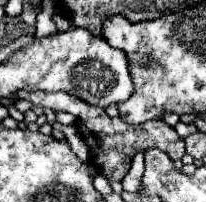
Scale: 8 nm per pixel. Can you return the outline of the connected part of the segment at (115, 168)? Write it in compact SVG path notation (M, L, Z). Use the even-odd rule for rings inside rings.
M33 92L33 94L27 94L27 100L31 104L39 104L39 106L51 108L55 112L69 112L69 114L73 114L75 116L73 126L79 128L79 134L81 134L81 138L85 140L85 144L89 148L89 154L93 158L95 168L99 170L99 174L103 174L109 180L121 182L123 176L129 172L133 156L137 152L145 152L149 148L163 150L165 154L169 154L171 160L181 160L185 156L185 142L183 142L183 138L175 132L175 128L167 126L161 120L149 120L145 124L131 126L131 124L123 122L119 116L117 118L109 118L103 108L85 104L83 100L77 100L77 96L69 96L65 92L55 92L55 94L51 94L51 92Z

